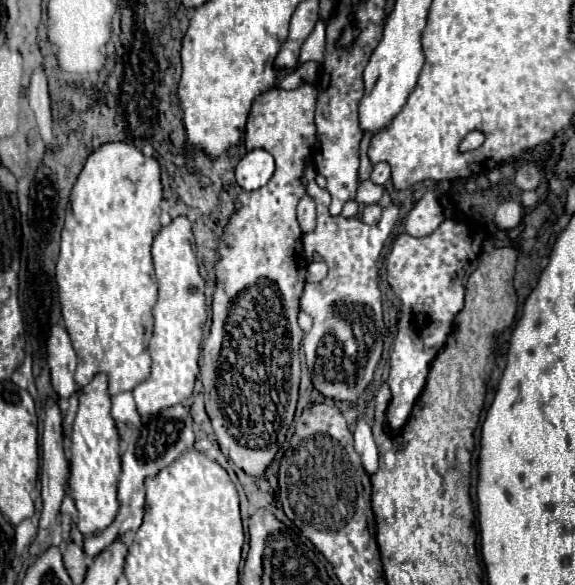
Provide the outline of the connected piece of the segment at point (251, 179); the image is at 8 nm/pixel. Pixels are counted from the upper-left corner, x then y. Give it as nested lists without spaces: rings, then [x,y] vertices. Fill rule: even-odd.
[[[251,150],[235,168],[237,184],[243,190],[257,190],[265,186],[275,172],[275,160],[267,150]]]

